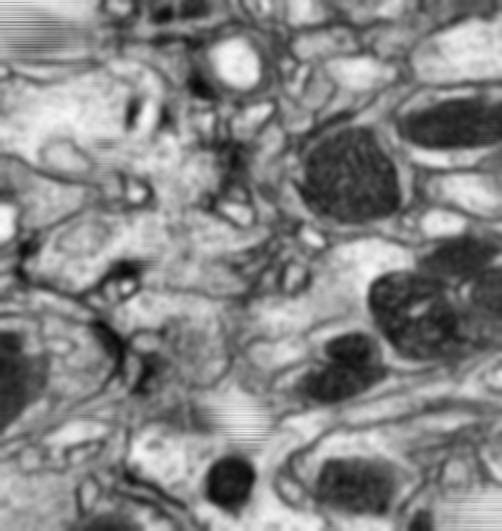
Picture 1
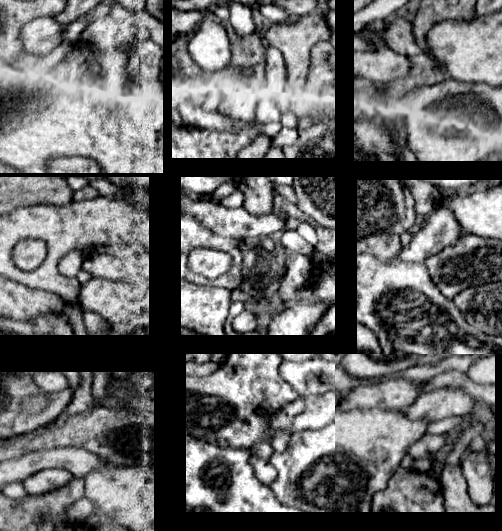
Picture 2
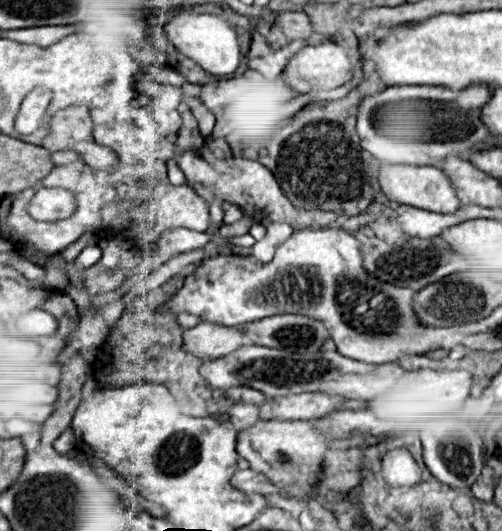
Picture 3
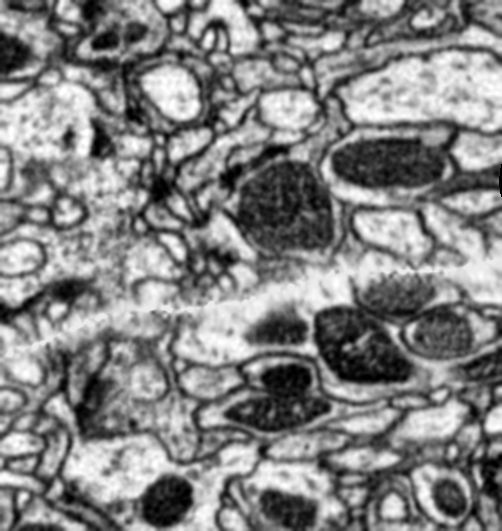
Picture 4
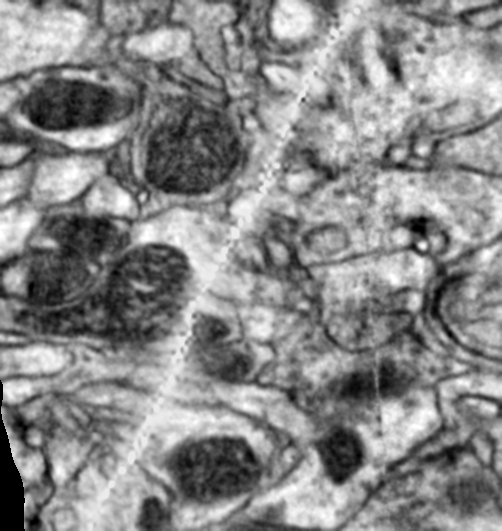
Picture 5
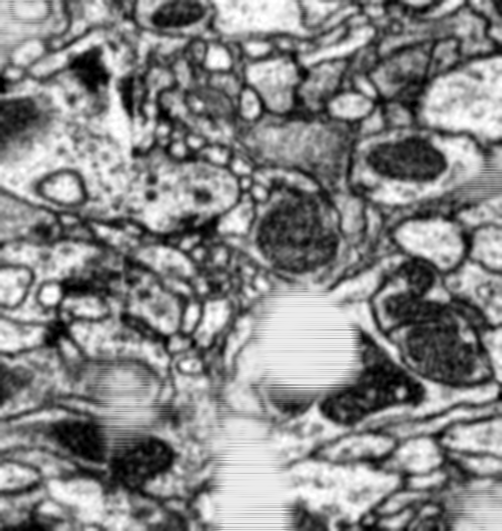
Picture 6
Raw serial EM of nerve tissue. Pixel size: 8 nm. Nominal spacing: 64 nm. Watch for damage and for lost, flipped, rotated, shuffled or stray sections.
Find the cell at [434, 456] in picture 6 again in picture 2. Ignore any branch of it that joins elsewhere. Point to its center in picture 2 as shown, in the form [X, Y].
[443, 404]

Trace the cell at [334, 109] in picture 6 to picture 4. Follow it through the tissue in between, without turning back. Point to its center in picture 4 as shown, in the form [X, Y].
[291, 109]

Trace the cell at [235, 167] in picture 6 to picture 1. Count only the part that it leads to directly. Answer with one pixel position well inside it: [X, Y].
[287, 65]

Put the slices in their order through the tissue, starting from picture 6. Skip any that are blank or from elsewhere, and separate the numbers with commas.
6, 2, 5, 1, 4, 3

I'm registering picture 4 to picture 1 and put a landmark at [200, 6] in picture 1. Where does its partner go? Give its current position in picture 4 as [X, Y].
[145, 32]

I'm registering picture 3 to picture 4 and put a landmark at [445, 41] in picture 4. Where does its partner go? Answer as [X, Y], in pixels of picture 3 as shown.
[487, 2]

